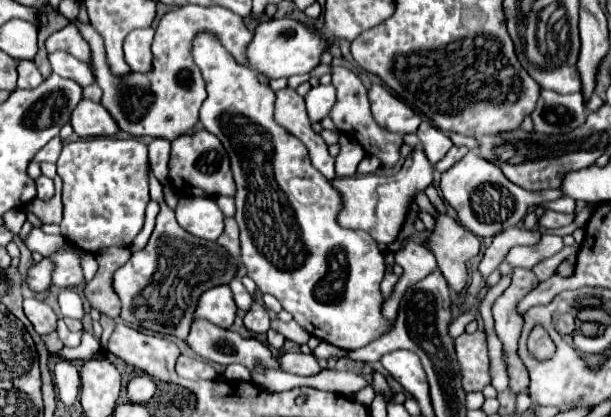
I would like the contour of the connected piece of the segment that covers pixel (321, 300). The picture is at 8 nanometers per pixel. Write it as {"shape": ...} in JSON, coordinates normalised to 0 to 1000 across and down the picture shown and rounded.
{"shape":[[[321,82],[314,134],[340,216],[340,235],[327,259],[327,293],[363,341],[380,388],[390,446],[383,523],[393,542],[396,633],[403,638],[406,662],[419,676],[429,705],[445,705],[501,796],[560,839],[599,830],[635,796],[642,772],[628,767],[622,753],[628,724],[622,705],[622,676],[632,647],[628,614],[602,556],[566,552],[550,537],[556,465],[507,393],[501,350],[448,293],[448,216],[442,201],[426,197],[409,163],[393,158],[367,110],[360,110],[350,82]]]}

